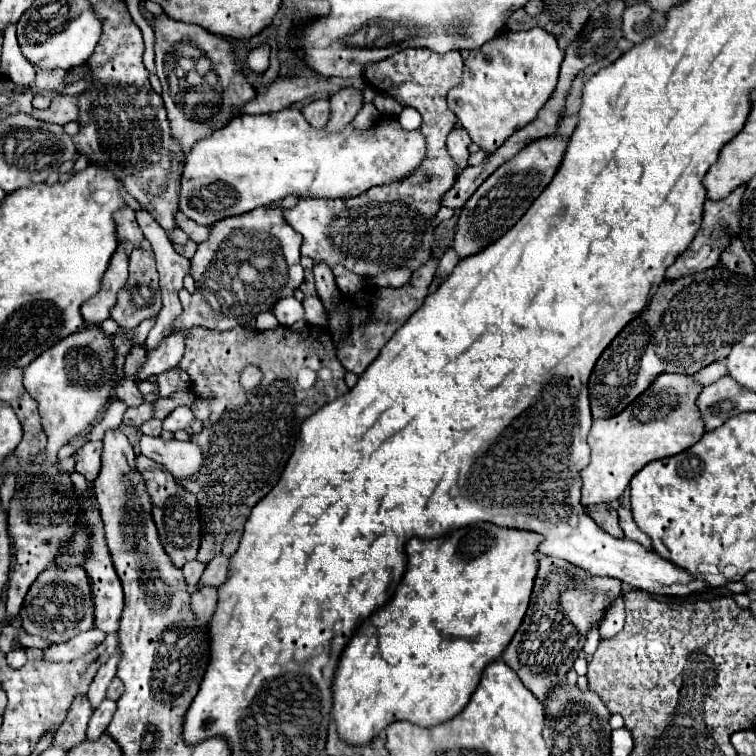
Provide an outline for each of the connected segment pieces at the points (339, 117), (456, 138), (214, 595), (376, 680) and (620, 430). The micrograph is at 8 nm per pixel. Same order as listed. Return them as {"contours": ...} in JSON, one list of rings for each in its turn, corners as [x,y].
{"contours":[[[[346,87],[338,91],[334,97],[330,97],[330,101],[332,101],[332,117],[326,127],[332,131],[344,129],[356,117],[360,107],[364,105],[362,91],[356,87]]],[[[456,125],[450,135],[448,135],[448,153],[456,165],[456,171],[462,171],[468,167],[468,145],[470,145],[470,137],[468,133]]],[[[202,587],[192,595],[192,611],[200,621],[210,621],[218,605],[218,587]]],[[[478,523],[472,527],[456,529],[448,535],[442,535],[440,539],[412,537],[406,543],[406,555],[408,555],[406,573],[404,573],[400,585],[396,587],[392,599],[384,607],[380,607],[380,611],[374,611],[374,615],[364,619],[364,623],[356,629],[356,633],[346,643],[342,657],[338,661],[338,667],[336,667],[336,673],[332,679],[332,711],[330,711],[330,715],[336,723],[340,739],[348,741],[348,745],[370,745],[372,739],[384,737],[386,727],[396,721],[408,719],[410,723],[420,725],[420,727],[434,727],[434,725],[450,721],[450,717],[456,717],[470,701],[470,695],[474,693],[484,667],[502,655],[502,651],[508,647],[508,641],[512,641],[516,629],[520,627],[520,621],[524,619],[524,613],[526,613],[528,601],[530,601],[530,593],[532,593],[532,585],[534,585],[534,577],[536,577],[536,569],[538,569],[538,561],[536,561],[534,553],[536,553],[536,547],[540,541],[542,541],[542,537],[538,533],[520,531],[520,529],[502,529],[502,527],[496,527],[490,523]]],[[[660,375],[622,413],[608,419],[594,419],[588,435],[592,449],[590,463],[582,469],[582,505],[586,509],[612,503],[622,497],[630,479],[654,459],[664,459],[692,447],[704,435],[702,417],[694,405],[702,385],[694,385],[686,375]]]]}

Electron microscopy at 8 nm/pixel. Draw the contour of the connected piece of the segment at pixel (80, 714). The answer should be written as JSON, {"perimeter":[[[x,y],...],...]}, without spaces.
{"perimeter":[[[80,695],[72,701],[72,707],[68,711],[66,721],[60,725],[60,729],[56,731],[54,737],[54,745],[60,745],[64,749],[72,749],[74,745],[78,745],[80,741],[86,739],[86,729],[88,729],[88,721],[92,717],[94,709],[88,701],[86,695]]]}

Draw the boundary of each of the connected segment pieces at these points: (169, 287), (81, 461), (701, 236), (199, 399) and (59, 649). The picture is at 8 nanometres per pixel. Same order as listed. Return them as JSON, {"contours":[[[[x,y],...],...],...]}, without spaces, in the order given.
{"contours":[[[[138,213],[138,225],[144,233],[144,237],[152,243],[152,249],[154,249],[154,255],[156,255],[156,265],[158,265],[158,273],[160,273],[160,287],[162,287],[162,301],[164,301],[164,307],[162,311],[158,313],[156,317],[156,323],[154,327],[150,329],[144,345],[148,351],[156,349],[156,345],[160,345],[160,341],[164,341],[168,335],[170,335],[170,327],[172,327],[172,321],[176,321],[176,317],[180,317],[180,311],[182,311],[182,305],[178,301],[178,291],[182,289],[182,279],[184,275],[190,271],[190,261],[186,257],[182,257],[168,241],[168,233],[154,221],[154,217],[150,213]]],[[[88,441],[76,453],[76,471],[82,473],[88,481],[94,481],[100,471],[100,451],[102,441]]],[[[744,185],[736,187],[728,197],[724,199],[706,199],[706,205],[704,205],[704,219],[702,219],[702,227],[700,231],[696,233],[692,245],[676,259],[676,263],[672,267],[668,267],[666,271],[666,279],[668,281],[674,281],[674,279],[680,279],[680,277],[686,277],[686,275],[692,275],[696,271],[704,271],[704,269],[710,269],[716,265],[720,253],[728,247],[730,243],[730,237],[738,233],[738,219],[740,219],[740,201],[742,201],[742,193],[744,193]]],[[[194,391],[194,395],[196,395],[196,399],[194,399],[194,403],[192,403],[192,411],[194,411],[196,419],[200,419],[202,423],[208,423],[208,419],[210,419],[210,405],[208,405],[208,399],[202,397],[202,395],[196,393],[196,391]]],[[[94,627],[94,629],[88,629],[86,633],[76,635],[72,641],[52,645],[50,649],[44,651],[44,659],[46,661],[58,661],[58,663],[60,661],[72,661],[72,659],[86,655],[94,647],[98,647],[104,639],[106,639],[106,633]]]]}

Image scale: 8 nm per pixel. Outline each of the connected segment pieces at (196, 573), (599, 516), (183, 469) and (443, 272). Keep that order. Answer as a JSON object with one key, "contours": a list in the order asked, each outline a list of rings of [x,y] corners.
{"contours":[[[[188,561],[188,563],[182,567],[182,573],[184,573],[186,583],[188,583],[188,585],[198,585],[204,569],[206,569],[204,563],[200,563],[200,561]]],[[[610,509],[610,511],[590,511],[588,513],[606,533],[614,533],[614,537],[624,537],[624,531],[620,529],[620,525],[618,525],[618,515],[616,515],[616,511],[614,509]]],[[[142,435],[140,449],[142,455],[166,467],[174,475],[174,479],[192,479],[200,471],[202,453],[200,447],[192,441],[164,441],[162,437]]],[[[449,248],[446,250],[446,253],[442,255],[442,259],[438,261],[438,271],[436,271],[436,279],[446,279],[450,275],[450,271],[457,265],[459,262],[458,256],[454,255],[454,250]]]]}

